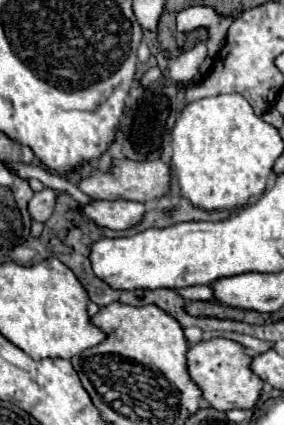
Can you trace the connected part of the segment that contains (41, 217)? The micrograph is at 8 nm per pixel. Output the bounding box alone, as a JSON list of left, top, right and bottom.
[28,189,56,223]

